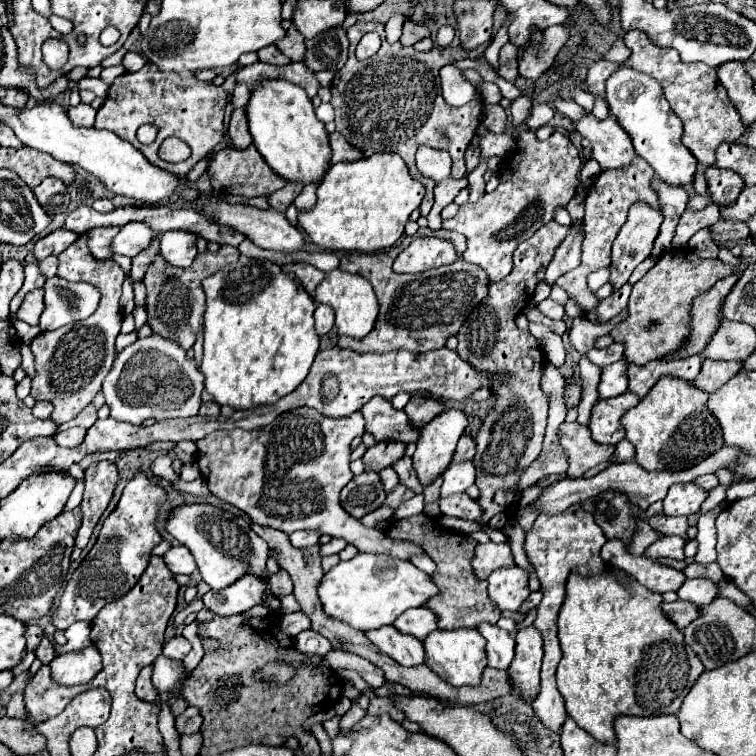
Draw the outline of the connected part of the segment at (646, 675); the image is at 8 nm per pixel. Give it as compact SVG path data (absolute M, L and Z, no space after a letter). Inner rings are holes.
M613 570L593 578L581 578L573 572L567 580L567 600L563 602L557 620L559 644L563 650L563 658L557 666L557 686L565 698L567 714L603 744L615 744L613 722L619 716L677 714L683 696L687 696L703 672L701 660L683 642L681 630L673 628L659 604L661 594L655 594L641 584L619 584Z

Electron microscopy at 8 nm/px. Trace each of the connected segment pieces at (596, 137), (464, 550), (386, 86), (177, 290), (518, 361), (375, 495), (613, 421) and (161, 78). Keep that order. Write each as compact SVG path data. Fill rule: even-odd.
M589 114L587 118L575 122L575 130L591 142L593 158L601 164L603 170L629 168L637 156L631 136L613 116L595 120L595 116Z
M415 514L403 520L395 520L387 526L385 534L389 538L401 538L401 540L411 540L419 544L427 556L437 564L437 572L431 576L431 580L437 584L439 594L427 602L427 608L433 610L439 618L439 628L441 630L457 630L457 628L477 628L481 622L497 624L501 618L501 612L497 612L497 606L491 602L487 596L487 582L481 582L471 566L471 560L475 556L477 540L471 536L463 536L457 532L445 530L439 522L429 518L427 514Z
M357 22L347 30L347 38L351 42L349 60L335 74L331 84L331 106L335 110L337 132L351 146L365 152L365 156L371 156L375 152L397 152L405 160L409 174L415 180L421 178L415 168L415 152L421 144L447 150L453 158L451 176L463 178L467 174L465 150L481 122L481 104L477 100L471 100L461 108L449 106L441 96L439 70L447 62L459 58L477 58L479 54L483 54L487 44L483 44L475 52L465 52L461 48L433 48L429 52L417 52L415 48L405 48L399 42L389 44L385 40L383 24L375 22ZM371 30L381 36L383 44L375 56L359 62L353 54L355 46L359 38Z
M221 246L217 252L205 252L201 254L201 260L195 260L189 268L171 268L161 256L157 256L143 278L143 284L147 288L147 324L151 326L153 334L177 342L181 348L185 348L185 352L191 350L197 334L203 330L205 292L201 288L201 282L213 276L213 272L235 264L237 260L239 250L233 246Z
M551 220L545 226L541 226L529 240L521 242L513 253L511 274L501 282L489 284L491 288L487 302L469 314L467 322L461 326L461 332L457 334L459 338L457 354L463 360L469 360L469 364L473 364L475 368L485 368L487 372L509 372L513 376L509 384L497 384L497 388L493 388L495 408L487 416L475 438L477 440L477 454L473 458L473 466L477 470L475 484L481 490L477 502L483 506L487 518L499 512L499 506L493 500L497 490L515 492L515 506L519 508L529 506L541 492L539 486L521 490L519 478L539 456L541 442L545 436L547 396L539 388L539 378L541 378L539 370L545 362L545 356L537 346L537 340L529 332L517 330L515 318L533 298L537 286L535 278L537 268L547 266L551 262L557 246L563 242L569 230L571 230L569 226L561 226L555 220Z
M363 472L341 490L341 506L355 518L377 510L385 502L385 490L377 472Z
M625 392L623 396L615 396L609 400L599 400L593 406L589 430L595 442L599 444L611 444L615 446L625 438L625 430L621 426L621 416L633 408L639 402L639 398L631 392Z
M147 64L137 72L125 72L121 74L109 88L105 104L97 112L95 128L111 130L119 138L131 142L137 150L143 152L143 156L173 174L187 176L193 166L207 156L217 144L223 142L225 138L225 126L223 126L223 114L225 114L225 104L227 104L227 92L221 86L215 86L211 82L199 82L193 72L163 72L155 64ZM141 124L153 124L157 126L159 134L153 144L141 144L135 136L137 128ZM169 136L175 136L191 146L191 156L185 162L179 164L169 164L157 156L157 150L161 142Z

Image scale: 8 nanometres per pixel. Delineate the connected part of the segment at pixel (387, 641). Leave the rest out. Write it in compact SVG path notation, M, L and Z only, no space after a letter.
M381 626L377 630L365 632L365 636L375 644L381 652L391 656L401 666L417 666L425 660L423 642L399 632L395 626Z

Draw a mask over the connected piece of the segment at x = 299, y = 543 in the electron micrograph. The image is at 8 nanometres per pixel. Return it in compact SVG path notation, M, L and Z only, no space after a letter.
M297 530L289 536L293 548L309 548L309 546L315 546L319 544L319 532L309 532L309 530Z

